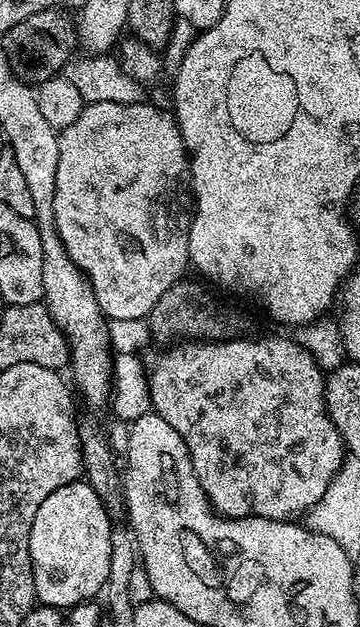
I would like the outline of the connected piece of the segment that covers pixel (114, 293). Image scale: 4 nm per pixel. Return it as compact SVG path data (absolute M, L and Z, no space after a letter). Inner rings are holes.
M147 102L86 103L79 117L58 134L54 225L67 256L89 280L106 320L148 317L159 297L163 297L171 285L182 282L184 275L181 274L191 267L189 157L176 118L168 110L160 111Z

